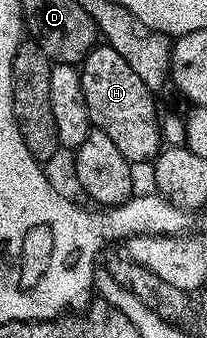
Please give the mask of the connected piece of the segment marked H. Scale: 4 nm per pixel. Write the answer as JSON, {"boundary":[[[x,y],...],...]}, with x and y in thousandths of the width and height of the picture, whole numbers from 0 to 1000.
{"boundary":[[[507,124],[459,136],[396,178],[386,210],[406,302],[425,302],[440,370],[469,388],[522,396],[522,408],[541,408],[541,423],[560,429],[560,444],[580,444],[609,473],[739,476],[787,423],[768,379],[773,328],[744,311],[749,275],[676,237],[657,210],[618,195],[618,183]]]}

